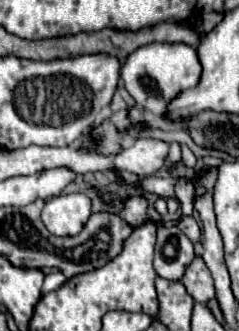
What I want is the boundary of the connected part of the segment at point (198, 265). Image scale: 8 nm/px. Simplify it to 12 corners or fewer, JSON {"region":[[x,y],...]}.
{"region":[[196,257],[182,277],[186,291],[200,303],[214,297],[212,275]]}

